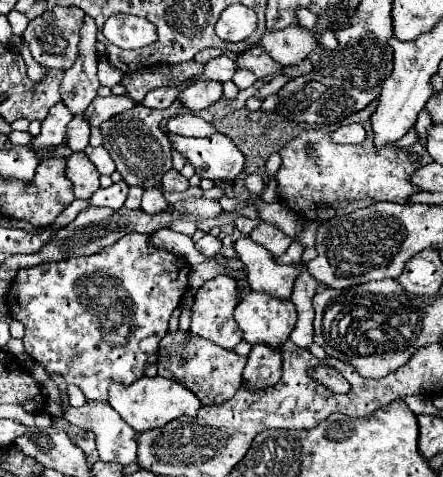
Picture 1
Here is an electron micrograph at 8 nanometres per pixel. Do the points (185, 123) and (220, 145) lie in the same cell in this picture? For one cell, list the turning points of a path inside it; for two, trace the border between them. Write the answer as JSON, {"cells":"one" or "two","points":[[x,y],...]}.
{"cells":"two","points":[[164,129],[187,137],[209,136],[210,134],[212,134],[212,132],[215,132],[216,130]]}

